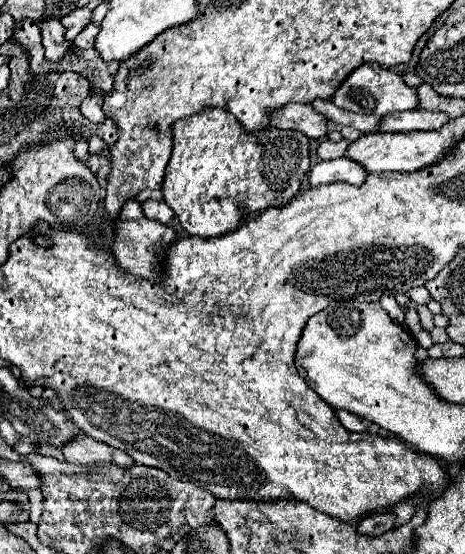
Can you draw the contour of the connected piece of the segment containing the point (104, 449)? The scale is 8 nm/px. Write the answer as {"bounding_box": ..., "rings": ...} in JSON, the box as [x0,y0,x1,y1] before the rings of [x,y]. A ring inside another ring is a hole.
{"bounding_box":[60,435,134,467],"rings":[[[80,435],[78,439],[72,439],[70,443],[64,443],[60,447],[60,451],[64,453],[66,461],[70,463],[82,463],[82,465],[92,465],[92,463],[102,463],[102,461],[110,461],[116,465],[124,465],[130,467],[134,465],[134,461],[120,449],[110,447],[108,443],[96,441],[90,435]]]}

